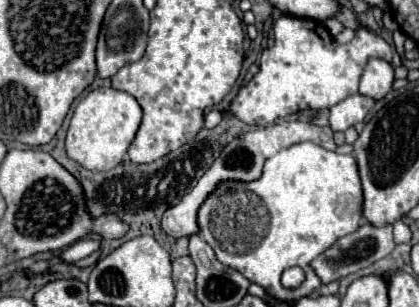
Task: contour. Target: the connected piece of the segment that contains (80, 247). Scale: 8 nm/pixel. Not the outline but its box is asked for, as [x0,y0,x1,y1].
[59,240,99,264]

